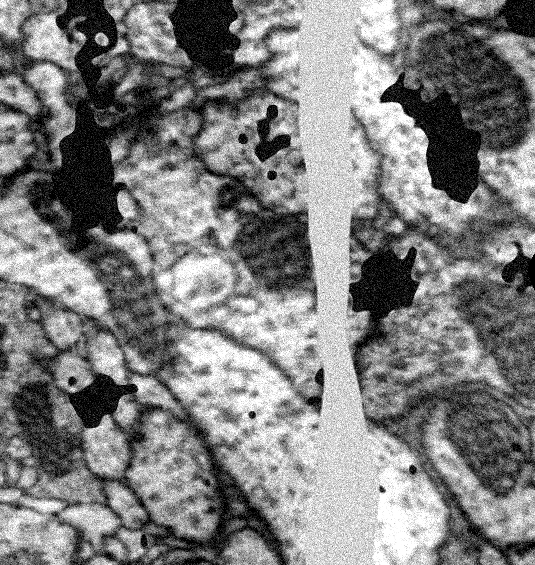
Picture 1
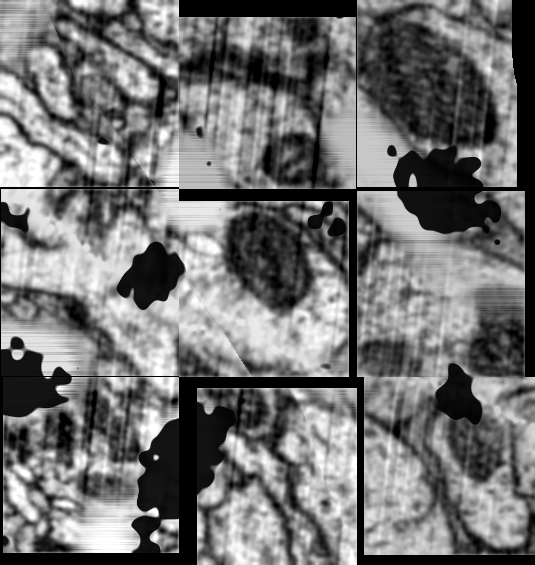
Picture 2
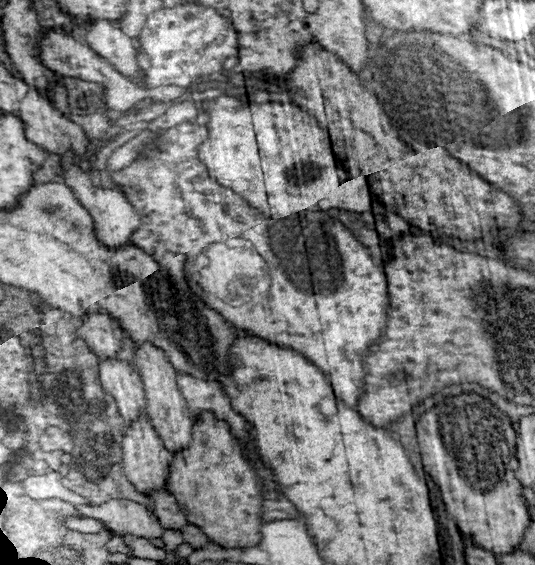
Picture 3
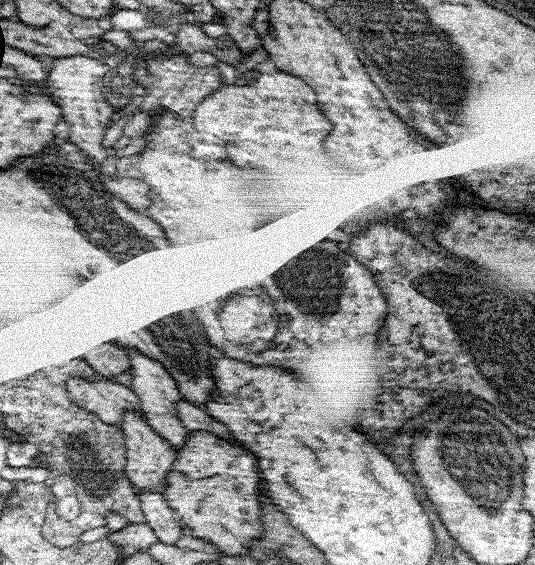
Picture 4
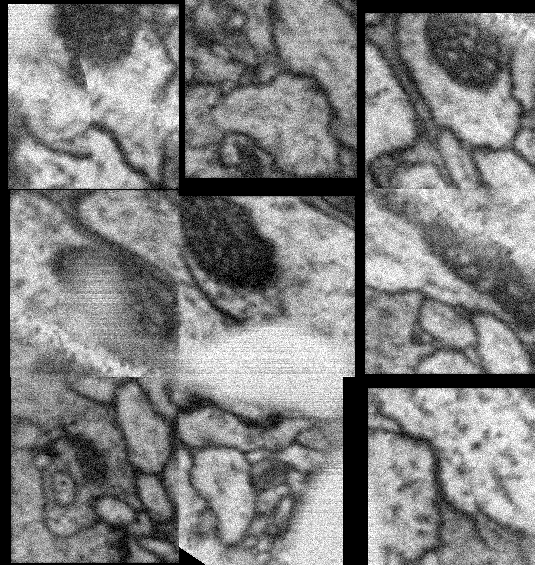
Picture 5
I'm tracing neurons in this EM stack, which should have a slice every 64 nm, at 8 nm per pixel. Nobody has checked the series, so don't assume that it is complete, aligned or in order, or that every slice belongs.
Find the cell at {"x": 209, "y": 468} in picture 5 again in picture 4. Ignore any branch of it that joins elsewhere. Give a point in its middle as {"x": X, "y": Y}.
{"x": 75, "y": 80}

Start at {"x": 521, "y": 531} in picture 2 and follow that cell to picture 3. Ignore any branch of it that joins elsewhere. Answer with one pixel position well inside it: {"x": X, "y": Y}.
{"x": 466, "y": 444}

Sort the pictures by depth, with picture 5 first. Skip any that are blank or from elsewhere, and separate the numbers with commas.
5, 4, 1, 3, 2

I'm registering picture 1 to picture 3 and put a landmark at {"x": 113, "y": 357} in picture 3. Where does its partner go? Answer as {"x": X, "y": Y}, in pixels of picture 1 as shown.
{"x": 76, "y": 362}

